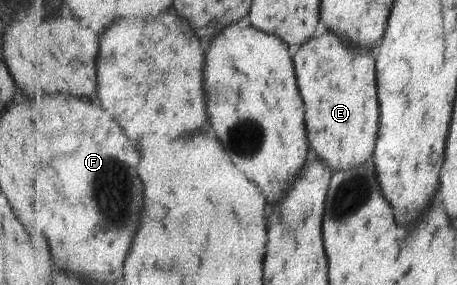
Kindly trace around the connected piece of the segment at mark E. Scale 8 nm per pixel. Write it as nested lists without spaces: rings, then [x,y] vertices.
[[[325,33],[319,39],[301,45],[295,55],[299,89],[307,105],[307,131],[311,147],[325,165],[335,171],[347,171],[373,157],[379,135],[379,99],[375,79],[375,59],[371,53],[355,51],[347,39]]]

